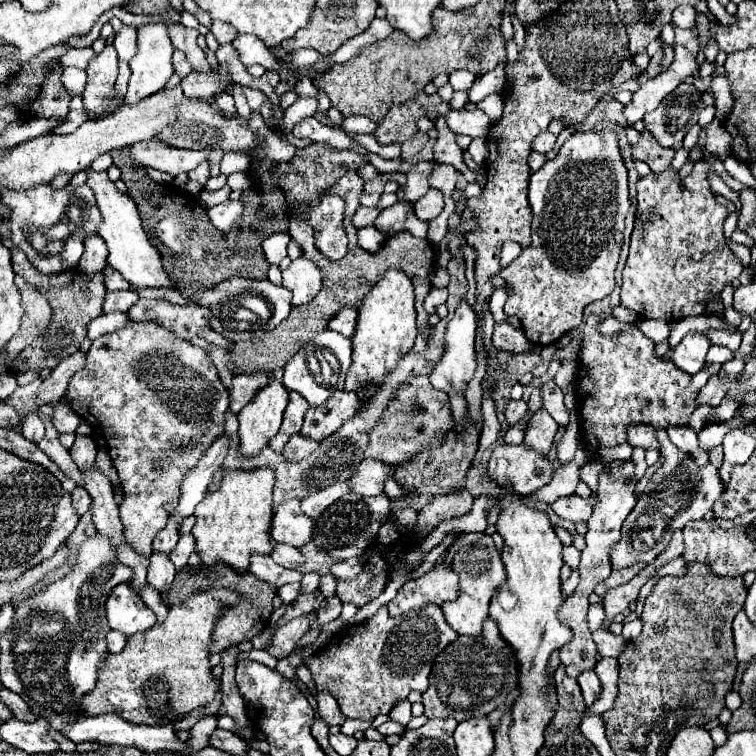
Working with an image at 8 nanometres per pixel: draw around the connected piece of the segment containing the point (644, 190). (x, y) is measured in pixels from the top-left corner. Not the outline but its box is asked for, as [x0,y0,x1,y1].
[621,160,743,320]

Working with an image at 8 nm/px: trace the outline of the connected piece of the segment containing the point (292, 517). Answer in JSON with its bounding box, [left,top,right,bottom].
[271,500,313,548]

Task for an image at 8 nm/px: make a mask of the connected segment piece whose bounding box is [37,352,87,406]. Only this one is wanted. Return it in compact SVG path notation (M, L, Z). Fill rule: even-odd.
M75 352L75 354L67 356L65 360L61 360L61 362L53 368L51 376L49 376L47 380L43 380L43 384L41 384L41 388L39 388L39 394L37 394L37 406L47 404L47 402L57 402L57 400L61 400L61 396L63 396L67 384L69 384L69 378L71 378L75 372L83 370L85 358L87 358L85 352Z

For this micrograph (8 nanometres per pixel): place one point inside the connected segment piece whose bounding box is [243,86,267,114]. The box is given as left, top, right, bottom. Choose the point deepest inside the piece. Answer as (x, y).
(255, 97)

